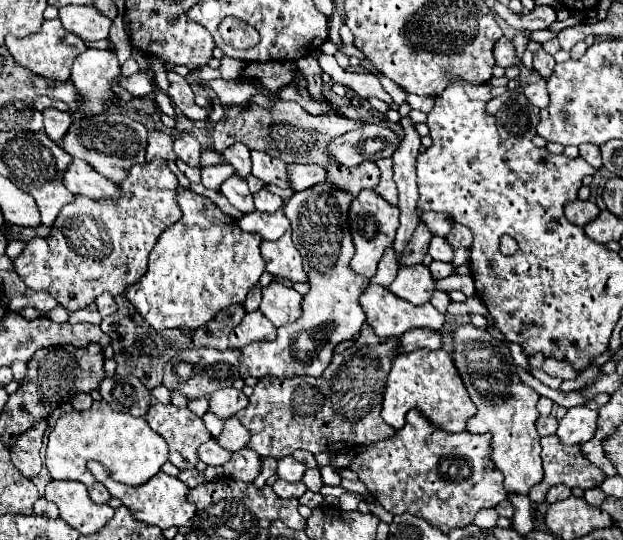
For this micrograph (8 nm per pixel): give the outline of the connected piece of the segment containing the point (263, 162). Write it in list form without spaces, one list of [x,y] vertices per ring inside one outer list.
[[[253,151],[251,159],[253,159],[253,175],[255,177],[259,177],[266,184],[275,185],[282,189],[289,188],[291,181],[289,181],[285,163],[281,163],[281,169],[279,169],[279,167],[275,167],[277,161],[273,157],[259,153],[259,151]]]

